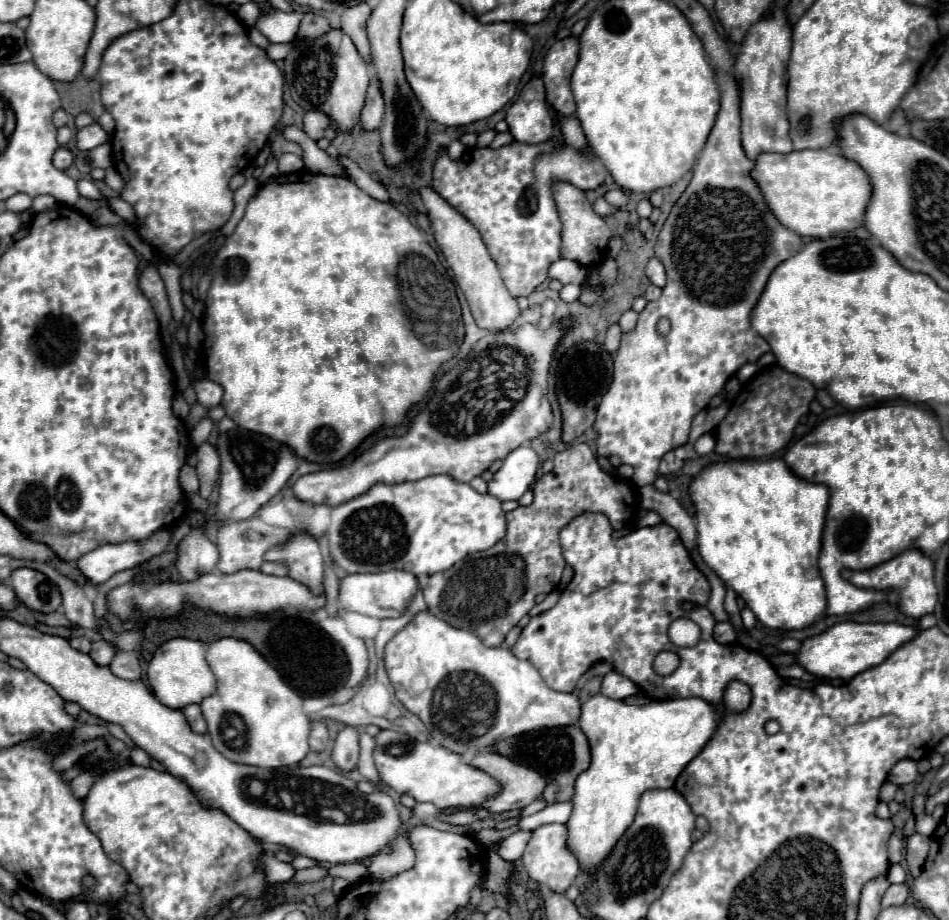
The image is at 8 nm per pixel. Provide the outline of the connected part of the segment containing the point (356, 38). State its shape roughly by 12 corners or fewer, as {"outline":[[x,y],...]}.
{"outline":[[365,2],[345,8],[341,30],[351,36],[359,54],[369,62]]}

